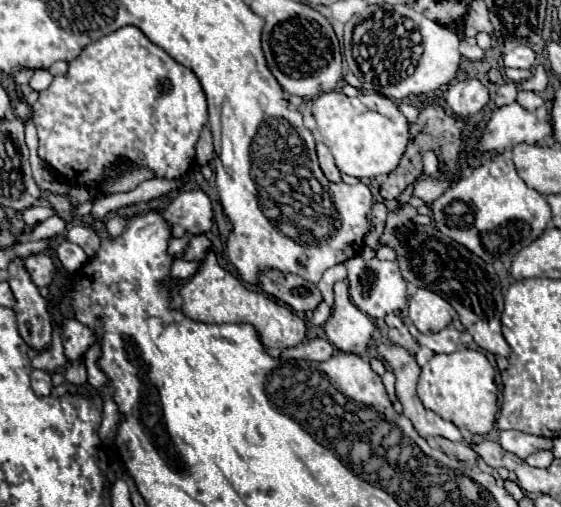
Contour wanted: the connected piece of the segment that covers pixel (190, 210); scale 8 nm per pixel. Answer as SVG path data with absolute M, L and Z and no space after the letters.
M204 190L180 192L170 206L160 212L172 224L174 236L182 236L184 232L204 234L212 228L212 202Z

